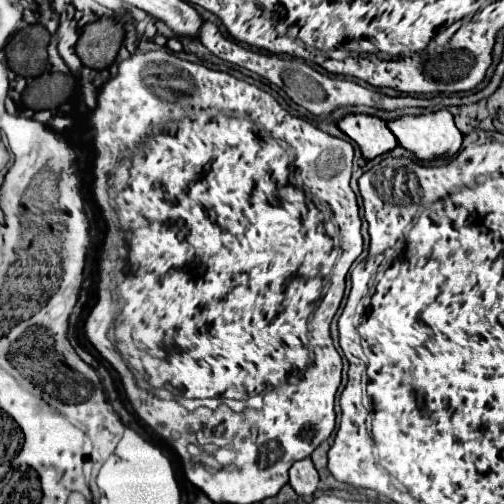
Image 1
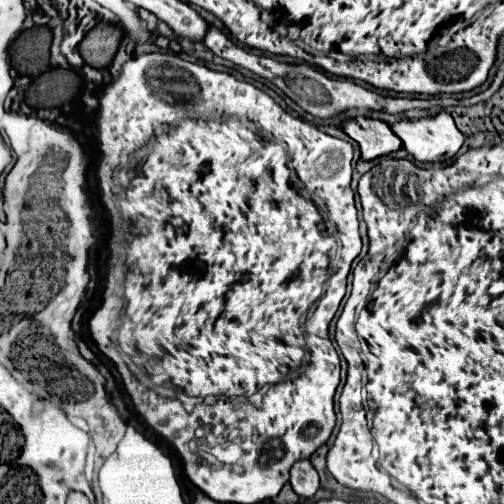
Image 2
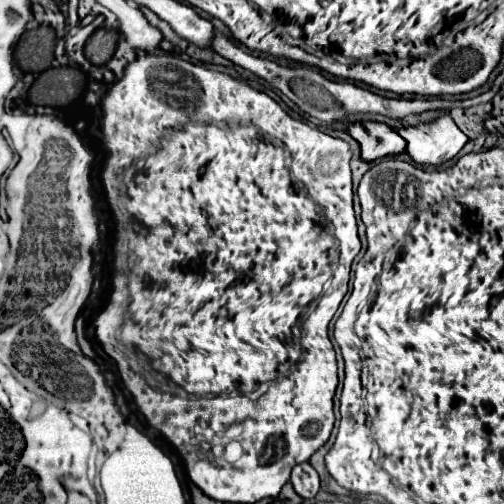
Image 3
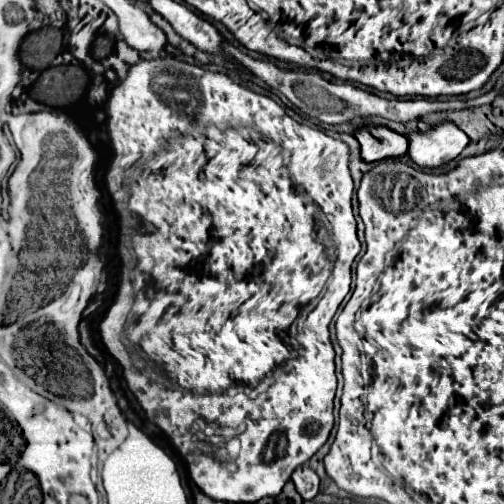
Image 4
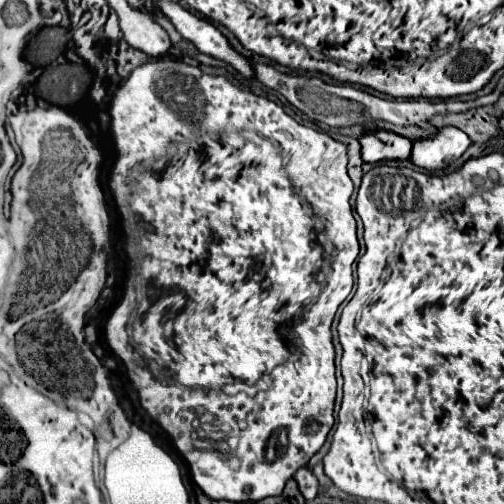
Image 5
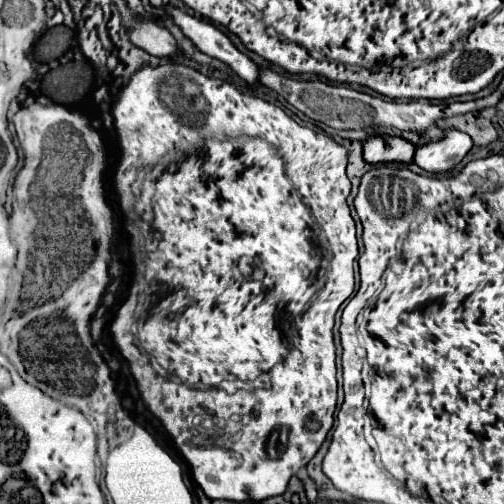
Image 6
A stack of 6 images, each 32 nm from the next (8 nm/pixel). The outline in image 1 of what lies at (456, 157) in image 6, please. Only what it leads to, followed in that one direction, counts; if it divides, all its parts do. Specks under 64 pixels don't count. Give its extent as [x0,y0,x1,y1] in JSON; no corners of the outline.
[388,108,462,160]

